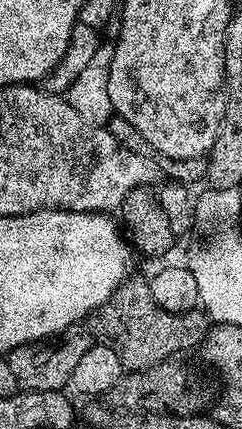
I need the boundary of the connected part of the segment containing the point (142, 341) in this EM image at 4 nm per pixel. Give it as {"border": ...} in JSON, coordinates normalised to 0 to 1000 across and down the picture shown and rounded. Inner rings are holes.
{"border":[[[541,643],[496,662],[496,671],[479,671],[479,681],[463,681],[413,720],[372,734],[364,758],[376,760],[368,767],[384,786],[417,804],[463,811],[463,821],[496,830],[525,865],[599,867],[612,855],[649,853],[657,844],[698,844],[723,830],[752,830],[736,825],[764,816],[814,818],[876,753],[818,718],[756,732],[678,727],[628,699],[607,650]]]}

